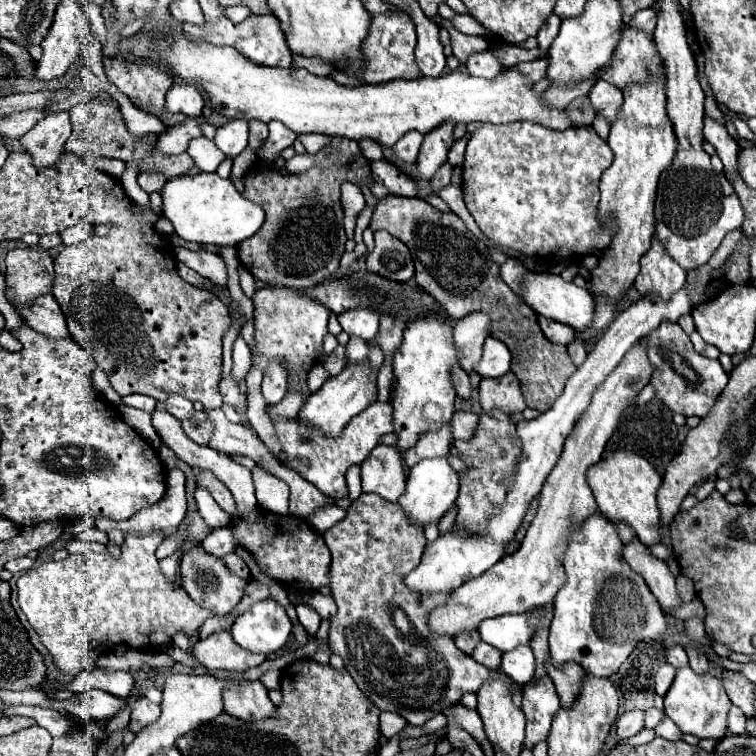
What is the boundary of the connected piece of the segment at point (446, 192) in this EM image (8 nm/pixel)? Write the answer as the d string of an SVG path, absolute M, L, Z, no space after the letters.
M447 185L447 187L443 187L441 191L439 191L439 197L451 207L451 211L455 213L455 215L459 215L463 221L465 221L465 225L469 227L469 231L473 231L473 235L475 237L479 237L481 241L485 241L489 247L495 247L481 231L479 231L479 227L475 225L475 221L473 221L473 217L471 217L471 213L467 211L467 207L465 207L465 201L463 201L463 191L461 191L461 187L459 185Z

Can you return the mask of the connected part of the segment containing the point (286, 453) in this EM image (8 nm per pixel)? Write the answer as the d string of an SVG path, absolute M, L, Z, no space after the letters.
M373 403L369 409L353 417L347 427L341 431L337 437L327 437L323 435L317 427L309 427L297 419L289 419L283 415L273 415L267 413L273 427L275 435L281 443L281 455L273 455L279 463L285 467L297 471L303 479L313 483L321 493L327 497L339 499L347 497L347 485L345 485L345 471L351 465L363 463L367 455L379 445L381 437L387 433L393 433L393 405L391 403Z

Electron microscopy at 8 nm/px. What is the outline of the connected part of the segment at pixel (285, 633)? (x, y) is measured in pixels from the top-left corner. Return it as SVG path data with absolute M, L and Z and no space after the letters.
M269 597L241 613L231 627L231 635L241 647L271 655L287 645L291 637L291 619L285 607Z

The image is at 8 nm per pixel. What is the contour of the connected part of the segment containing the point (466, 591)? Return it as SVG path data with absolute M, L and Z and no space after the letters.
M639 341L625 353L623 361L615 367L615 371L595 389L591 405L579 417L571 435L565 439L559 461L555 463L541 489L539 507L527 527L521 547L515 553L503 557L483 575L469 579L465 585L457 587L449 601L429 615L429 627L435 633L455 637L461 631L477 629L479 623L487 617L525 613L555 599L557 591L567 581L565 569L561 565L561 553L565 553L569 529L573 529L573 521L583 521L585 517L597 511L595 497L591 493L591 487L587 485L587 469L601 459L603 449L611 439L613 431L617 429L623 413L635 405L635 399L641 389L649 385L653 369L655 367L647 357L645 345Z

